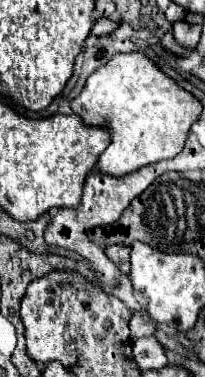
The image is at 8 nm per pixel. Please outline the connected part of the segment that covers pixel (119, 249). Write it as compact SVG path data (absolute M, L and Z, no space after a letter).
M107 246L105 248L105 254L107 258L123 272L123 274L129 274L129 248L123 248L123 246Z

